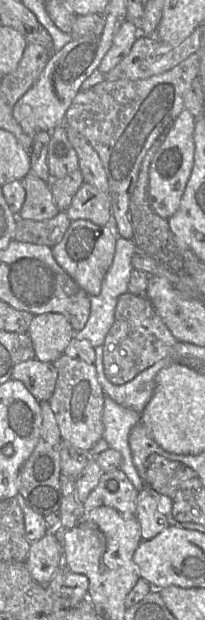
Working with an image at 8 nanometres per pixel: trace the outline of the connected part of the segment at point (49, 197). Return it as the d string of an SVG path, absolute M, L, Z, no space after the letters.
M29 172L22 180L25 189L25 201L17 217L18 219L42 221L53 218L60 211L50 189L50 181L46 182Z

